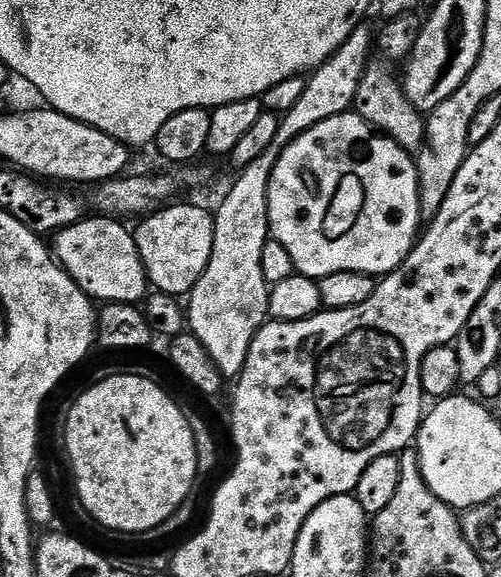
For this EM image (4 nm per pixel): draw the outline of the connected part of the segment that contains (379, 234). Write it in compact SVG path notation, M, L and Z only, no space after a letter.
M353 113L328 117L328 121L320 121L320 125L314 125L312 129L308 129L300 137L293 139L283 149L282 155L276 163L276 169L272 173L268 201L271 236L276 241L280 241L280 245L284 245L284 249L288 249L288 253L294 262L295 272L299 275L307 275L309 279L315 281L320 281L332 273L344 273L345 271L364 273L375 277L390 275L397 267L403 266L406 258L414 251L414 246L420 238L420 228L424 223L418 165L415 156L394 139L389 139L386 135L376 133L375 128Z

